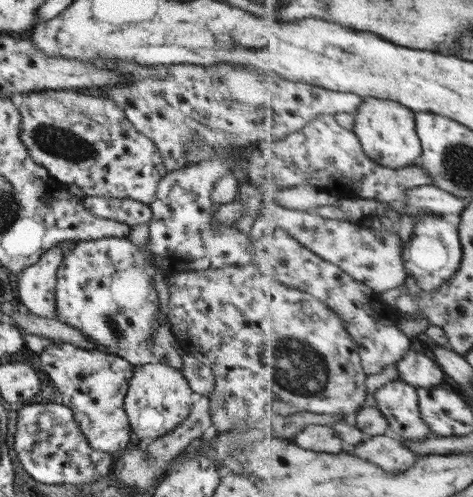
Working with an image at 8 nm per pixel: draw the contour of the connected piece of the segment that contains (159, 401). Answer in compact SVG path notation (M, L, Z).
M157 362L134 366L123 400L132 437L136 441L148 442L165 436L187 417L194 398L179 370Z

